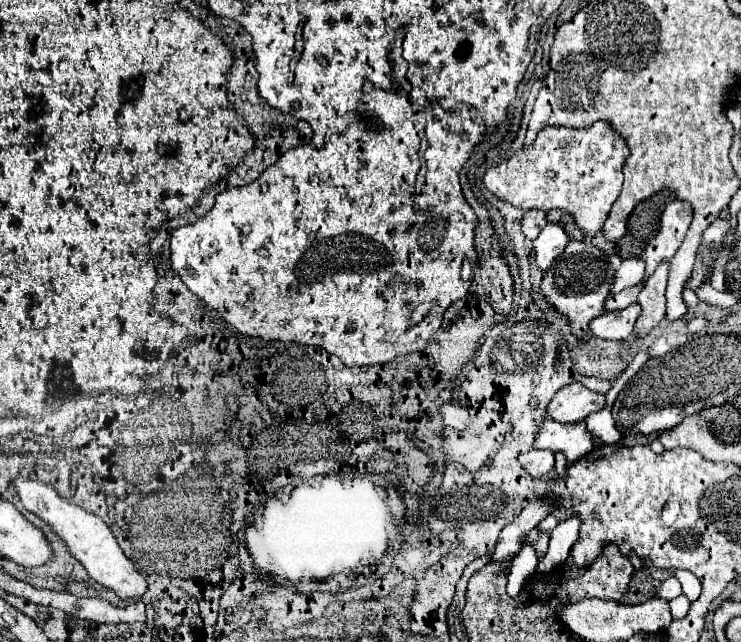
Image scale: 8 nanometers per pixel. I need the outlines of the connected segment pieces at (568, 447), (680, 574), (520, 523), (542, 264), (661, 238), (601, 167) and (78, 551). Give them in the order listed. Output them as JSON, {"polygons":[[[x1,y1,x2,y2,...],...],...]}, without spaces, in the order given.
{"polygons":[[[545,420,539,426,537,440,533,448,549,448,561,450,567,456,567,462,577,462,589,450,593,450,593,436,587,432,585,424,559,424]],[[677,570,677,572,675,572,675,578,681,582,681,586,683,586,683,594,685,594,691,602,699,598,699,594,701,594,701,582,695,580,691,572]],[[537,498,535,502,531,502,511,524,507,524,501,530,491,562,511,562,515,554,519,554,527,534,551,512,553,512,553,504,549,500]],[[547,224,541,230,541,234,533,240,533,256,539,270,545,272,551,266,551,262,563,252,567,242,569,238,561,224]],[[673,200,665,206,661,214,661,226,657,236,649,240,649,244,643,250,643,260,645,260,645,278,641,284,647,282,647,278,653,274,653,270,661,264,673,258,673,254,679,250,689,224,693,220,693,208,689,202,683,200]],[[593,122,593,126,585,126,585,130,563,128,563,126,545,126,529,148,519,150,509,160,489,168,483,174,481,182,495,198,509,202,511,206,521,208,523,212,529,212,529,210,547,212,551,208,565,210,575,220,577,228,583,232,583,238,589,242,603,228,603,222,621,192,623,164,627,156,629,156,627,142,621,138,621,134,617,134,609,126,609,122]],[[15,476,11,480,11,484,17,490,19,500,23,502,23,506,33,512,35,516,39,516,45,524,49,524,53,528,53,532,59,536,59,540,67,546,69,554,81,562,81,566,87,570,87,574,99,582,101,586,113,590,121,600,133,600,133,598,141,598,147,592,147,582,145,578,135,570,133,562,123,554,123,550,119,548,111,528,95,514,83,510,77,504,67,502,51,484,47,482,39,482,39,480,31,480,31,478,23,478,23,476]]]}

